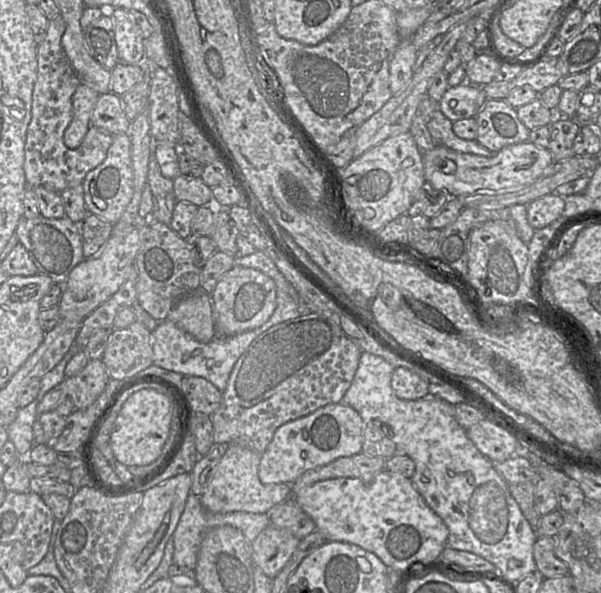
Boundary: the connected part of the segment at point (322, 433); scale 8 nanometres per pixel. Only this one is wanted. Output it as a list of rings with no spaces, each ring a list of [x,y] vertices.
[[[340,403],[328,404],[314,412],[289,421],[274,433],[261,454],[258,477],[262,484],[293,484],[308,470],[326,465],[340,457],[361,452],[364,421],[352,407]]]

